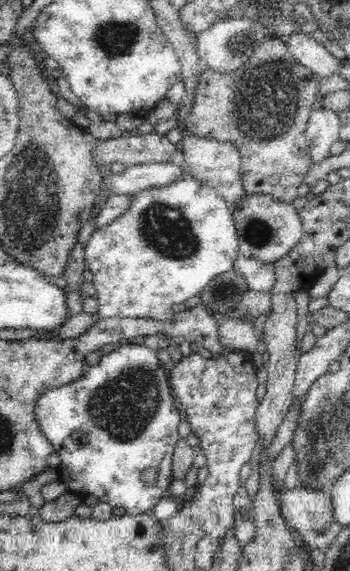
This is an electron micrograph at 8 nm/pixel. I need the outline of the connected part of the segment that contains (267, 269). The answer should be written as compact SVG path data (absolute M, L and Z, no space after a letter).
M239 254L232 269L245 278L247 288L260 293L270 293L275 283L275 271L271 263L262 263Z

